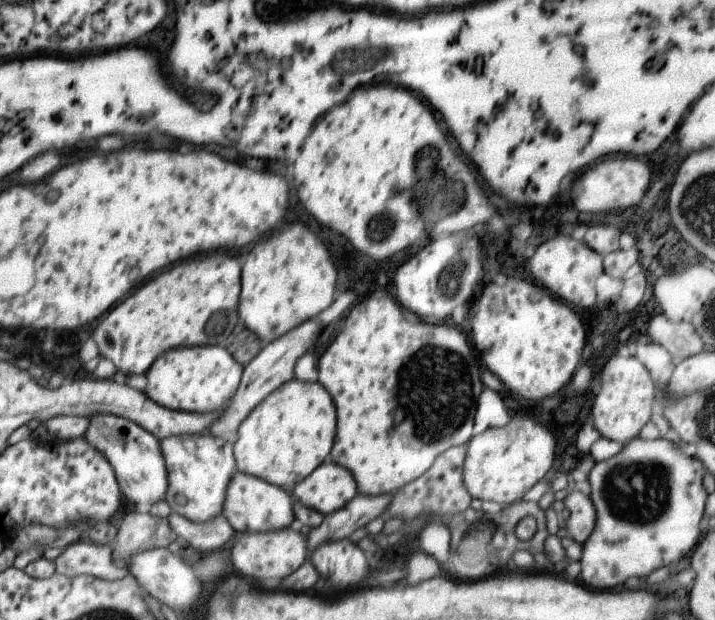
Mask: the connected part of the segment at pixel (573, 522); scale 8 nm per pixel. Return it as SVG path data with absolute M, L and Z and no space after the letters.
M567 490L562 502L563 508L569 512L564 534L581 545L595 526L595 508L593 508L592 499L581 492Z

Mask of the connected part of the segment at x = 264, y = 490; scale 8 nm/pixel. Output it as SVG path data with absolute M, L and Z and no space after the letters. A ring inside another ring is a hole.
M236 470L228 484L227 499L221 514L235 534L276 531L291 526L294 521L291 504L291 498L277 485Z

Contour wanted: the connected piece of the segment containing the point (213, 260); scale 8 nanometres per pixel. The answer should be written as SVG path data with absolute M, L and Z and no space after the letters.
M213 252L209 256L193 256L193 260L185 260L185 262L177 264L177 268L169 268L169 272L161 272L161 276L157 276L157 280L149 280L149 284L143 284L137 292L133 292L133 296L129 296L129 300L123 300L121 304L117 304L117 308L113 308L113 312L109 312L109 316L103 316L101 324L95 330L95 342L99 344L101 356L105 356L105 360L111 360L117 372L121 372L121 374L143 374L153 364L153 360L169 348L211 346L215 344L224 347L231 330L237 324L237 314L235 314L237 296L239 296L239 264L233 256L219 254L219 252Z

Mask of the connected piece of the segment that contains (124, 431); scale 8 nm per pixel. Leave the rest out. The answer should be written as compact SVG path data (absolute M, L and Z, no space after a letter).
M89 416L89 430L83 434L89 448L101 452L105 460L115 469L116 480L121 487L121 494L131 504L155 504L165 499L167 492L167 470L165 460L159 448L158 438L144 428L139 428L133 422L121 416Z

